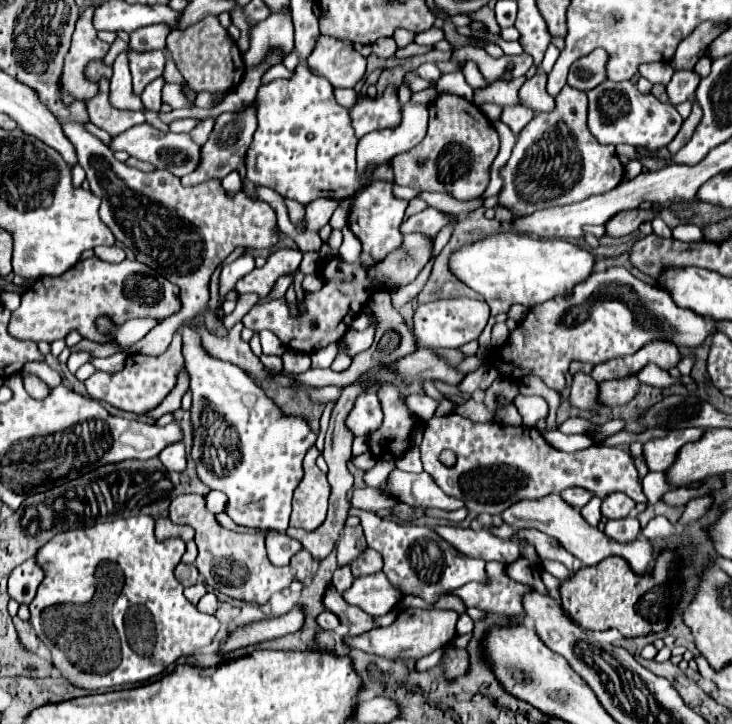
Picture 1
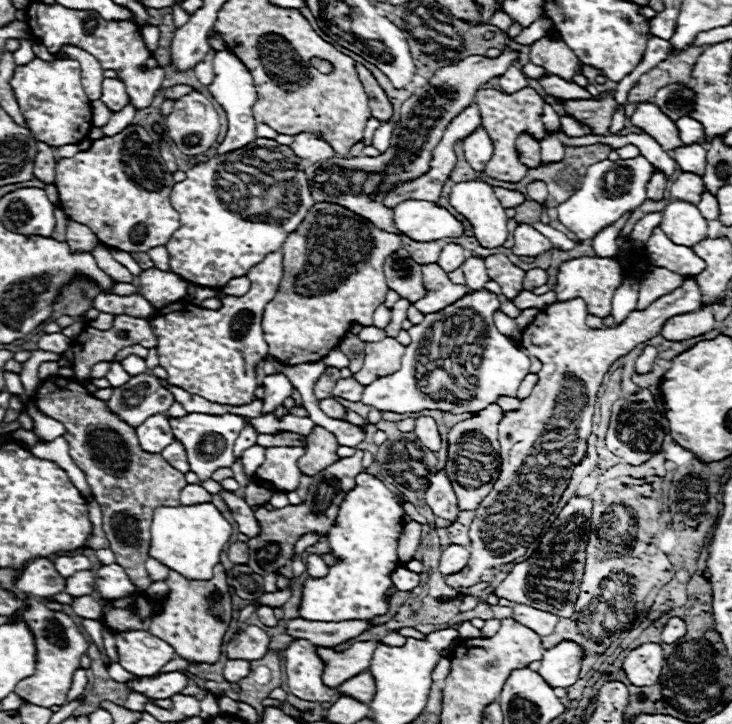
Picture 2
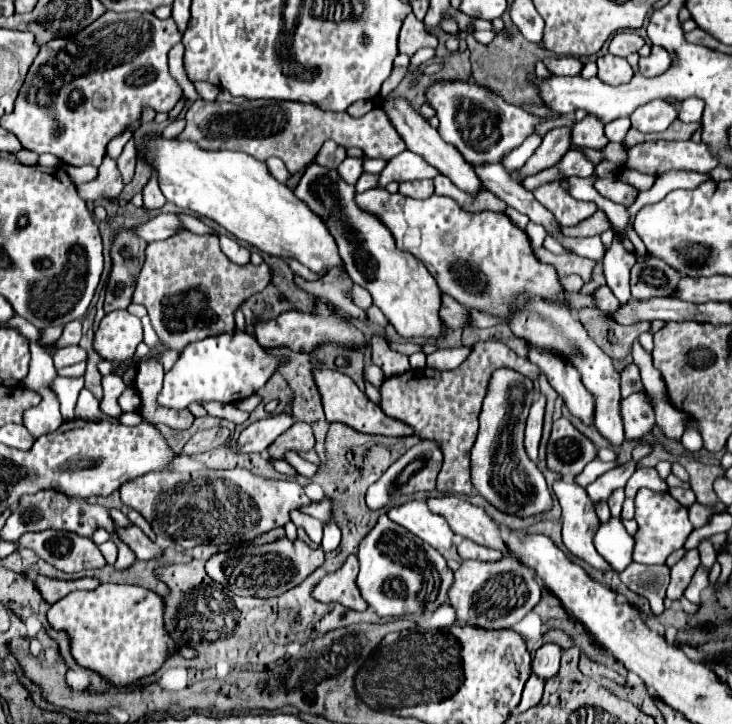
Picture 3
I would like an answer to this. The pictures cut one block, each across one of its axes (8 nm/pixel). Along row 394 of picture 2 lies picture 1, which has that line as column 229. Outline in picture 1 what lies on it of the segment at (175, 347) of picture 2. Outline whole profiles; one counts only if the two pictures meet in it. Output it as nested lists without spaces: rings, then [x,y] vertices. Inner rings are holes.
[[[62,124],[62,130],[76,150],[78,164],[86,170],[90,190],[102,200],[100,218],[112,230],[114,238],[130,248],[138,262],[154,268],[158,274],[164,274],[164,278],[180,286],[180,314],[166,318],[160,326],[156,326],[156,330],[136,342],[136,346],[130,346],[126,354],[164,354],[178,326],[190,322],[198,314],[203,314],[204,324],[212,335],[226,336],[228,331],[208,308],[208,282],[216,266],[230,256],[236,246],[256,250],[276,246],[280,238],[276,214],[270,204],[252,200],[242,190],[234,198],[228,198],[220,180],[208,180],[186,188],[166,170],[154,170],[148,174],[140,172],[118,162],[112,150],[92,136],[82,124]]]

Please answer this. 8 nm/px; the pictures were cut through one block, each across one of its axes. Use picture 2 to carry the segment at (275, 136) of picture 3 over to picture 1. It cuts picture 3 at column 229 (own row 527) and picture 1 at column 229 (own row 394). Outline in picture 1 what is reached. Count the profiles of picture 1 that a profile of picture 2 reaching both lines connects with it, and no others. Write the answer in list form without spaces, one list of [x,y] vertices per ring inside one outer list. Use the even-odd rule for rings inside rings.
[[[208,16],[184,30],[172,30],[168,36],[168,50],[174,56],[174,62],[184,76],[186,84],[194,92],[210,92],[218,96],[226,96],[230,90],[234,90],[246,72],[242,52],[238,50],[236,42],[230,38],[230,34],[220,26],[216,16]]]

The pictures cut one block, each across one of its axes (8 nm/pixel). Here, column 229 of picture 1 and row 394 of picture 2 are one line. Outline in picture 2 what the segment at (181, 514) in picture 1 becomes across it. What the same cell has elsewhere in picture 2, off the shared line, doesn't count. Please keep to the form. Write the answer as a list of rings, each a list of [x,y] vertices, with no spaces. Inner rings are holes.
[[[684,278],[678,288],[672,292],[660,296],[654,300],[648,308],[644,310],[634,310],[626,320],[618,326],[604,326],[604,328],[590,328],[586,326],[586,304],[582,298],[566,300],[566,302],[552,302],[544,310],[538,312],[538,316],[532,320],[532,324],[526,328],[522,334],[522,344],[528,350],[528,354],[536,356],[542,362],[542,370],[538,372],[538,384],[534,386],[532,394],[524,400],[520,400],[518,410],[514,412],[504,412],[500,426],[498,426],[498,440],[500,440],[500,476],[498,482],[494,482],[494,488],[486,500],[482,500],[480,508],[476,510],[476,518],[470,524],[470,560],[468,566],[458,572],[446,576],[446,582],[460,590],[460,588],[470,588],[480,582],[480,578],[486,574],[488,568],[500,566],[514,562],[518,556],[524,556],[528,546],[540,538],[548,518],[554,514],[558,500],[562,498],[568,480],[572,476],[574,466],[580,464],[582,456],[586,454],[586,438],[592,428],[592,414],[594,414],[594,404],[596,404],[596,394],[602,384],[604,374],[608,372],[610,364],[618,360],[620,356],[628,354],[636,344],[654,338],[660,334],[662,324],[684,312],[698,310],[702,306],[702,292],[698,288],[698,282],[694,278]]]

